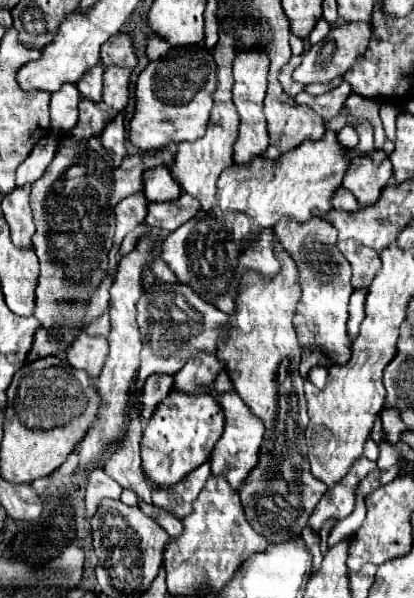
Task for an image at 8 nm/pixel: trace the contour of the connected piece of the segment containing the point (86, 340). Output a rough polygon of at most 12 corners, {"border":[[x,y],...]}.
{"border":[[82,331],[64,351],[74,369],[100,375],[108,355],[106,337]]}

